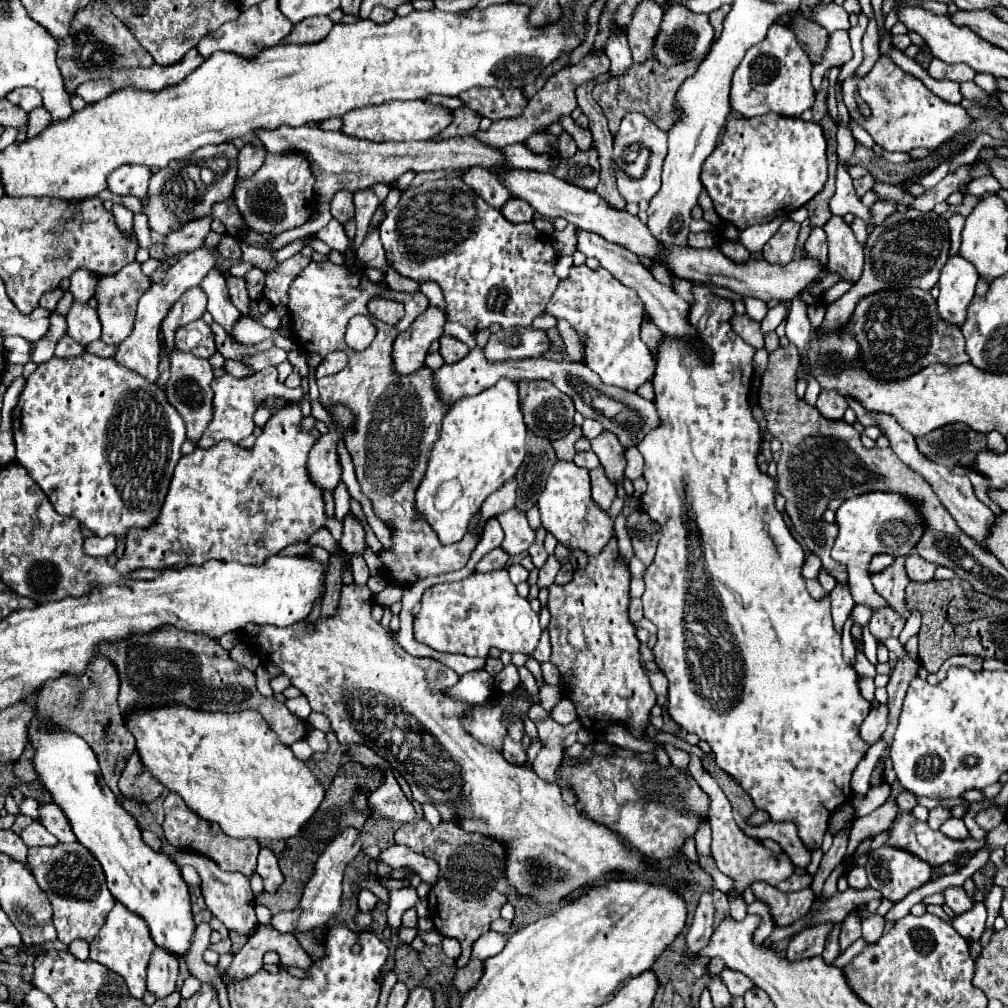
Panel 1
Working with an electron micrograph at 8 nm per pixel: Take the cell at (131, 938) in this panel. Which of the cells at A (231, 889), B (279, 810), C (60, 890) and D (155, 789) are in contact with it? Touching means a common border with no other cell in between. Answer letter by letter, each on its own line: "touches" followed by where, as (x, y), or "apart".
A: apart
B: apart
C: touches (103, 923)
D: apart

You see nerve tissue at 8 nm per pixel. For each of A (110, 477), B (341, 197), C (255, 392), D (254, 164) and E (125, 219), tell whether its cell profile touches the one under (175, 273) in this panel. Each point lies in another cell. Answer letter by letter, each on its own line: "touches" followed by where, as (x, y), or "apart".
A: touches (133, 371)
B: apart
C: apart
D: apart
E: apart

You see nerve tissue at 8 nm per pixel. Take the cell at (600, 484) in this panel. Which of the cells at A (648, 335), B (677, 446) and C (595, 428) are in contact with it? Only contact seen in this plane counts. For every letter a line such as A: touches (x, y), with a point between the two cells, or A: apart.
A: apart
B: apart
C: apart

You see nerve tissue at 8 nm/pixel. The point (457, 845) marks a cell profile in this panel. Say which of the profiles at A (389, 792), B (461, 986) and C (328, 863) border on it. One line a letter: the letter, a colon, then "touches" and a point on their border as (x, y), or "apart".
A: touches (407, 822)
B: touches (465, 965)
C: apart

